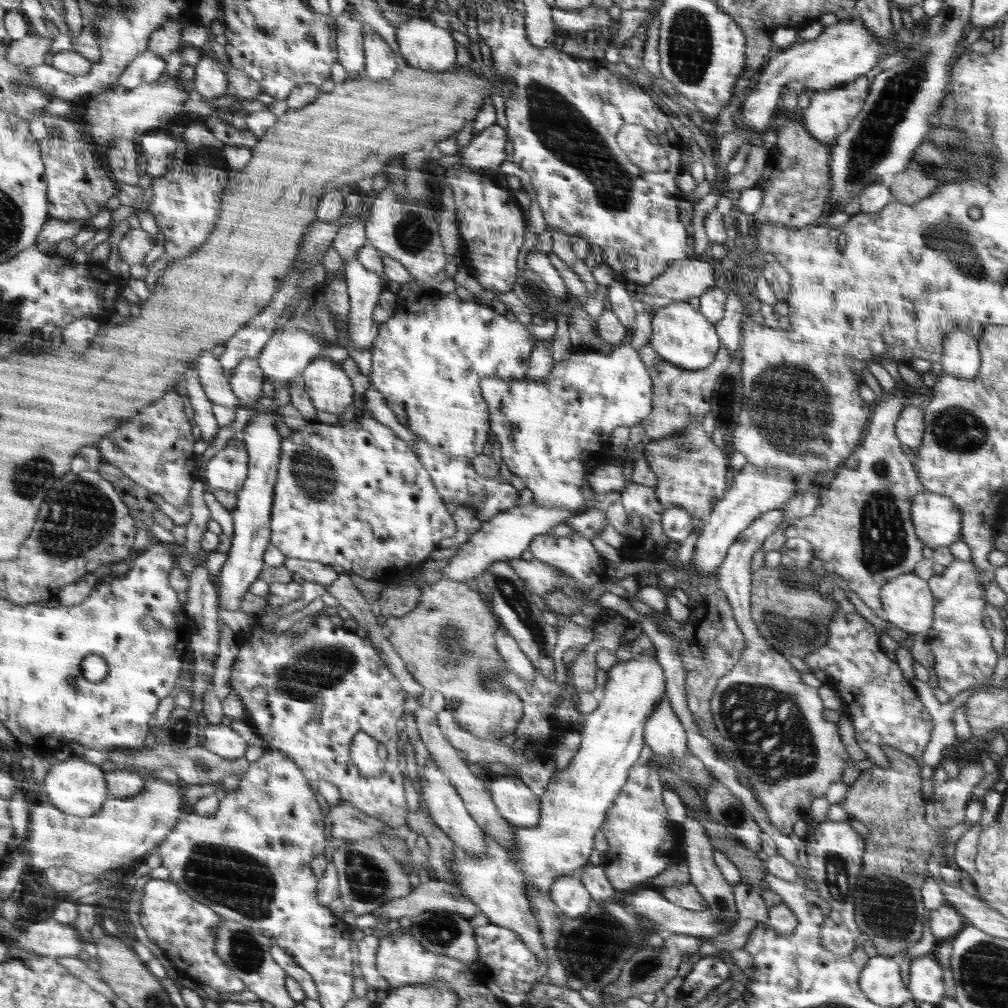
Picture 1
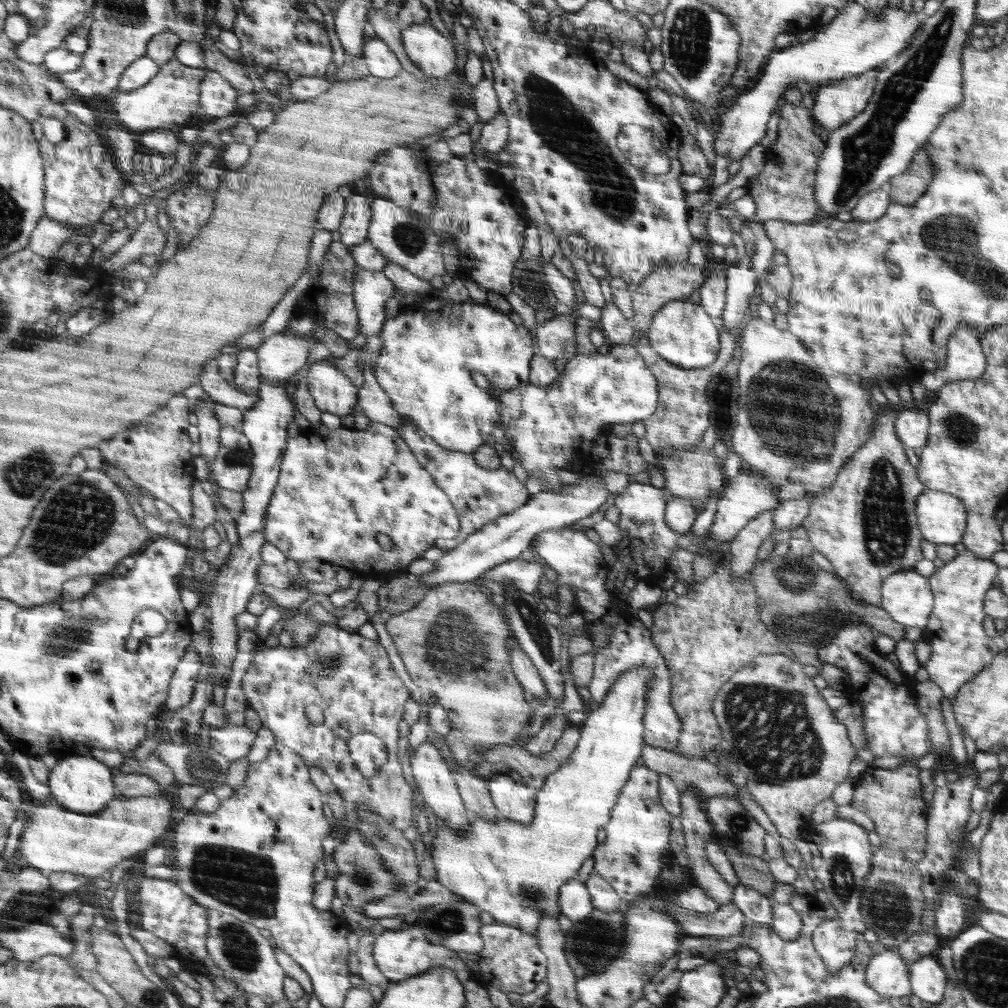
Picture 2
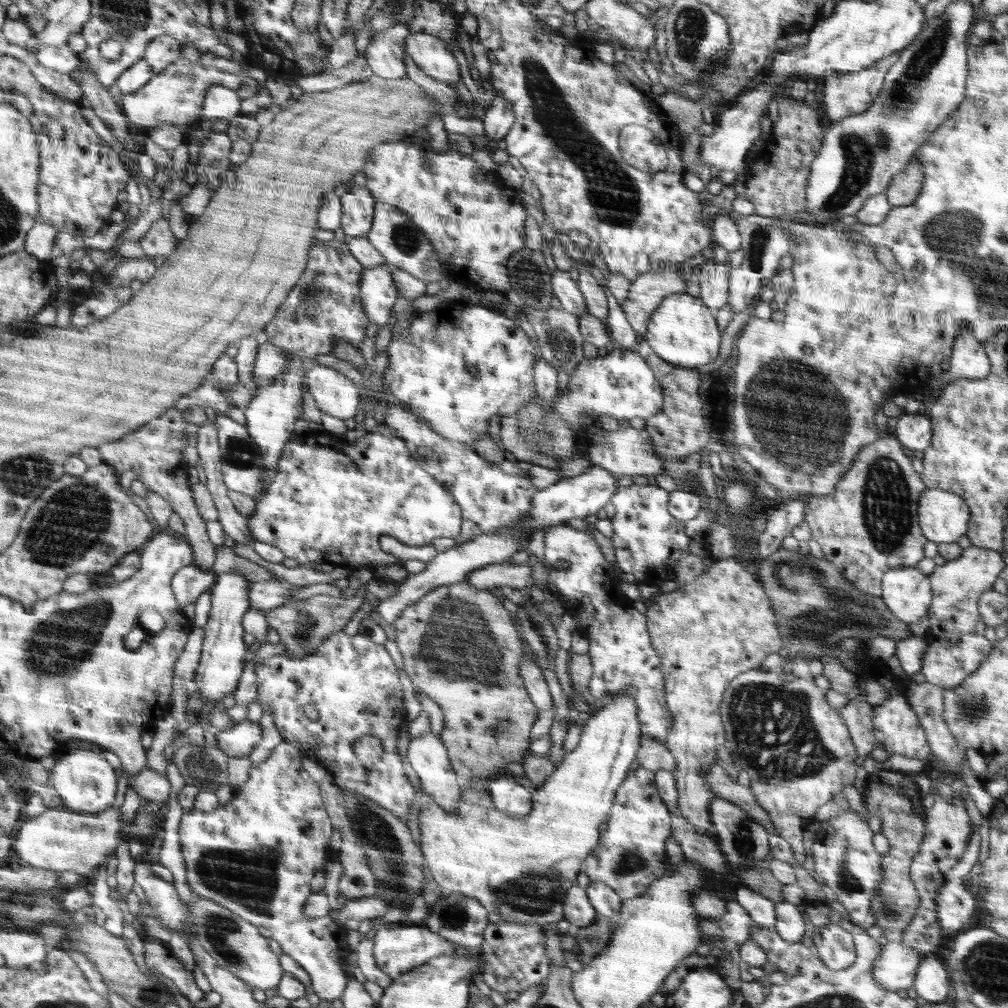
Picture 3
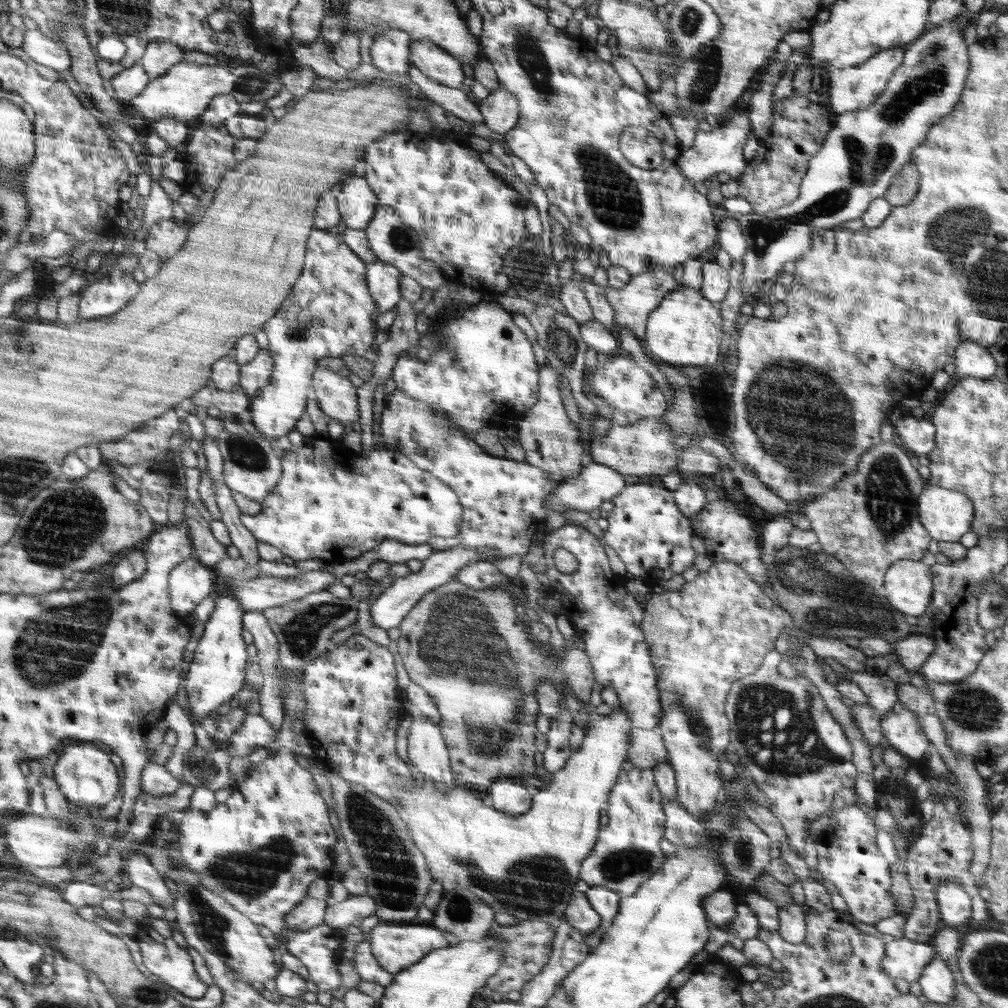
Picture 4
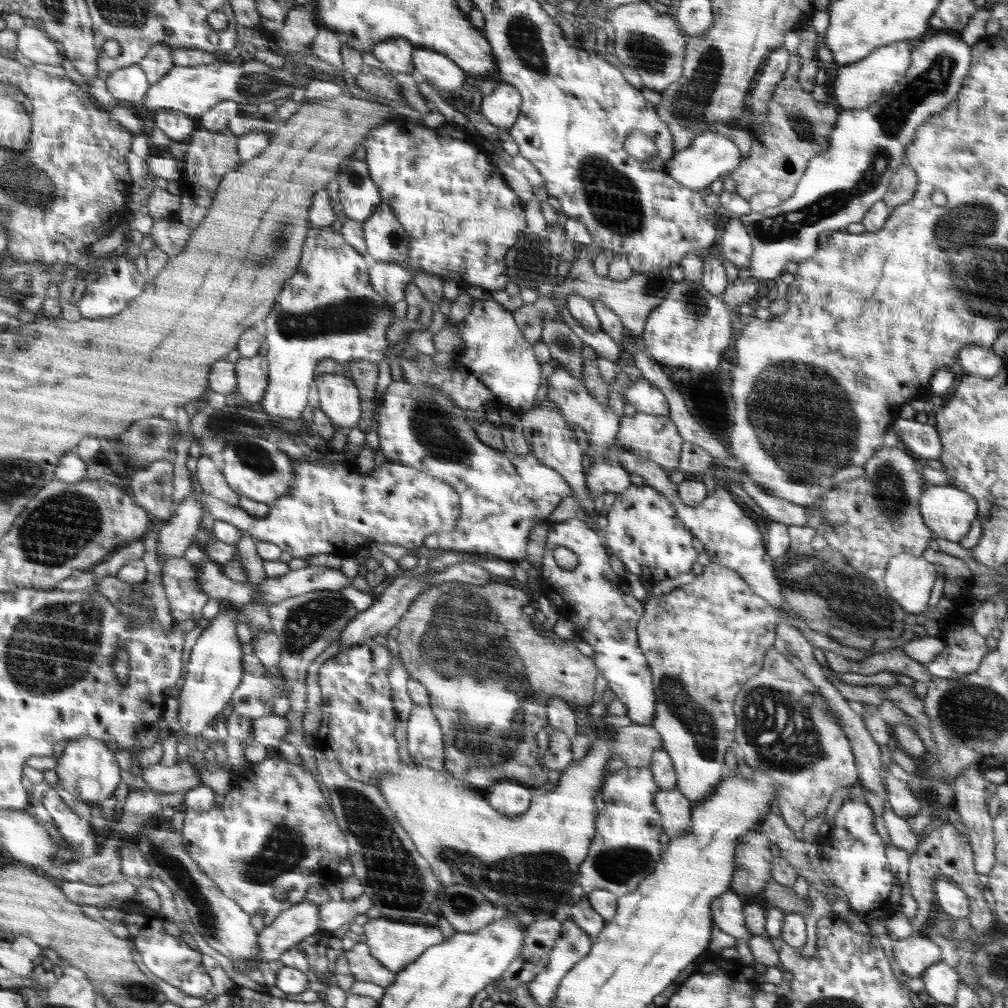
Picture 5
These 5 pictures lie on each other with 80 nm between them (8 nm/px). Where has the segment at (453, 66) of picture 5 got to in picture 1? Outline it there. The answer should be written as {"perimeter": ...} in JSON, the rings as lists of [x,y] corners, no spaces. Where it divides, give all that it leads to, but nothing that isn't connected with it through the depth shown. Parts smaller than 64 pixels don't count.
{"perimeter":[[[427,17],[410,19],[397,26],[398,50],[408,65],[440,74],[456,62],[456,46],[451,32],[435,26]]]}

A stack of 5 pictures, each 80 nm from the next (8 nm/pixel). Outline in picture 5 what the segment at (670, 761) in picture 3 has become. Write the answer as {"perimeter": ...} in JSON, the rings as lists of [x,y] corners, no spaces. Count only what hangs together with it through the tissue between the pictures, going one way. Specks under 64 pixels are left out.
{"perimeter":[[[629,725],[617,729],[615,743],[613,744],[613,756],[620,758],[628,767],[642,768],[648,767],[652,762],[652,755],[655,750],[662,747],[661,738],[658,731],[650,725]]]}

